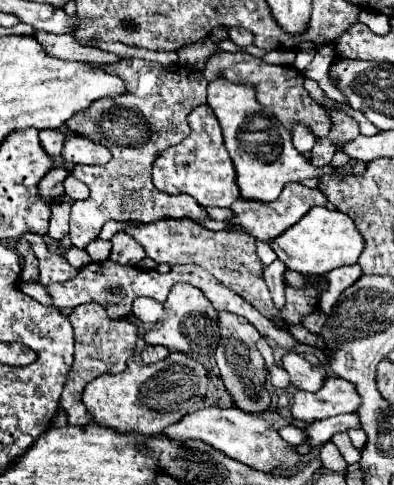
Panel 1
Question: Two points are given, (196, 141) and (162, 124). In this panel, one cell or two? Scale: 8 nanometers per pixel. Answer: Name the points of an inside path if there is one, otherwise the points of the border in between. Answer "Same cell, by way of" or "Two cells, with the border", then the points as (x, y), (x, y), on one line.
Two cells, with the border (161, 155), (161, 152), (164, 152), (168, 147), (178, 145), (178, 143), (181, 143), (188, 137), (191, 131), (188, 115), (193, 110), (196, 110)

